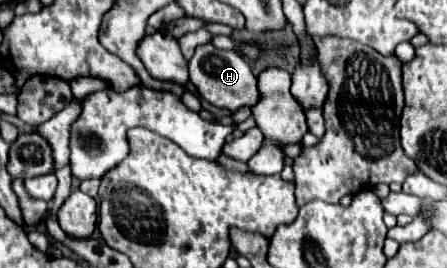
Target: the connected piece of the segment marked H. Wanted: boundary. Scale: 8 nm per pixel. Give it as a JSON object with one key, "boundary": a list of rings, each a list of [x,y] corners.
{"boundary":[[[213,44],[197,46],[189,60],[189,82],[197,88],[199,96],[213,106],[229,108],[231,112],[239,110],[241,106],[253,106],[259,100],[257,78],[251,72],[249,62],[237,54],[235,50],[221,50]]]}

